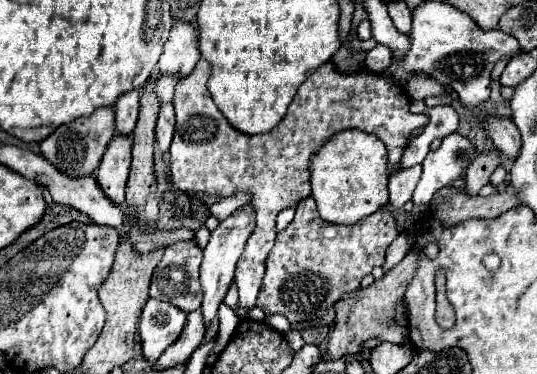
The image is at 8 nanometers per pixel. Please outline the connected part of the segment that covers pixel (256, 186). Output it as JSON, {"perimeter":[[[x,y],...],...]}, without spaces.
{"perimeter":[[[204,58],[198,60],[196,68],[192,74],[176,84],[176,94],[174,94],[174,110],[176,110],[176,132],[174,140],[170,146],[170,176],[172,182],[178,190],[186,194],[208,194],[208,196],[218,196],[218,198],[228,198],[236,192],[246,192],[252,196],[252,206],[256,212],[256,228],[252,236],[248,238],[244,252],[236,264],[236,284],[240,290],[240,300],[236,306],[236,312],[244,312],[238,316],[238,320],[246,318],[246,312],[250,312],[256,306],[256,296],[260,292],[260,284],[264,278],[264,262],[268,252],[272,250],[272,244],[276,240],[276,216],[284,208],[294,208],[302,198],[310,196],[310,156],[320,144],[324,144],[330,136],[344,128],[358,128],[362,132],[372,132],[376,134],[388,148],[388,174],[400,170],[400,158],[404,154],[404,148],[414,134],[414,130],[422,128],[428,124],[428,116],[424,114],[412,114],[410,112],[410,98],[406,92],[388,82],[380,74],[372,74],[368,68],[362,68],[352,74],[342,74],[336,70],[334,62],[322,64],[316,72],[308,76],[308,80],[298,88],[286,116],[280,120],[276,128],[272,128],[268,134],[258,134],[258,136],[248,136],[232,128],[232,124],[224,118],[224,114],[218,110],[214,100],[210,98],[210,92],[206,88],[206,82],[212,74],[210,62]]]}

